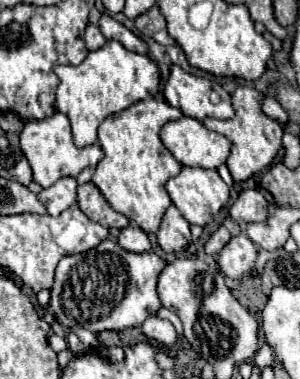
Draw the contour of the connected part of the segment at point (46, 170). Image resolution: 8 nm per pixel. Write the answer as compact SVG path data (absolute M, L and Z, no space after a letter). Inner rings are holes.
M58 111L48 119L26 123L20 133L20 149L32 167L34 183L38 183L40 187L50 187L60 177L78 177L78 173L84 167L96 167L96 163L104 157L104 151L98 145L88 145L84 149L78 149L72 141L68 117Z

